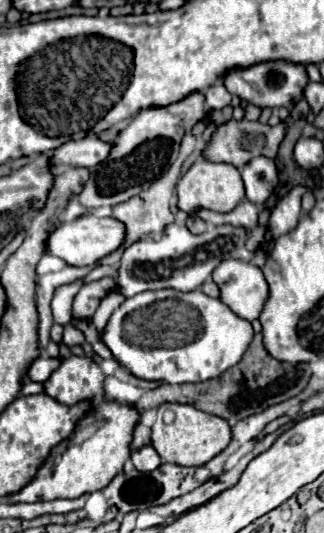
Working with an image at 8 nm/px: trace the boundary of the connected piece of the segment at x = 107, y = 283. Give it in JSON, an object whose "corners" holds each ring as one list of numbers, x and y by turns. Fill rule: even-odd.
{"corners":[[100,278,96,282,84,284,74,298,74,318,92,318,100,304,100,298,116,288,114,278]]}

